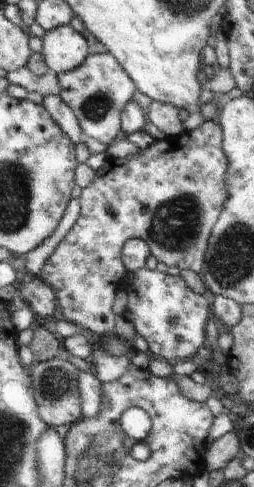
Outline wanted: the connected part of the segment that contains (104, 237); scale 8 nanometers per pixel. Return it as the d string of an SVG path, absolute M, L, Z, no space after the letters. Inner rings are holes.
M216 119L211 121L205 121L196 130L184 131L180 136L165 137L163 140L154 140L153 144L149 144L145 150L140 150L137 155L127 156L126 158L114 158L108 156L106 164L97 170L97 179L89 187L85 187L82 190L82 195L79 198L82 207L81 219L77 222L77 225L73 228L72 232L69 232L67 238L63 240L63 243L57 248L57 251L49 258L47 265L43 268L40 277L45 283L48 283L53 289L56 290L56 294L60 303L60 317L71 321L81 328L88 329L93 333L100 335L103 339L107 336L115 334L115 296L122 287L127 286L127 282L130 276L126 263L124 260L124 249L132 239L142 239L149 242L150 254L155 256L157 261L160 262L162 268L168 268L171 266L178 267L179 269L191 269L193 272L201 273L203 267L205 248L219 217L219 214L223 211L225 202L228 198L225 184L223 183L223 176L225 175L228 166L227 158L225 157L222 148L222 129L217 124Z

